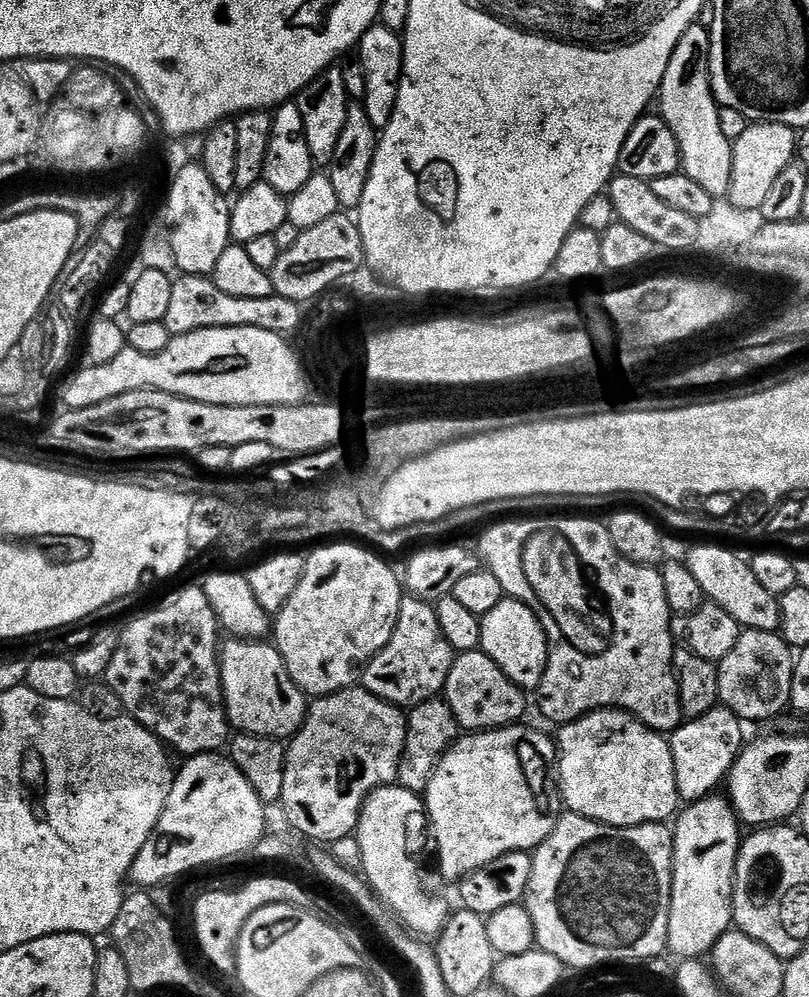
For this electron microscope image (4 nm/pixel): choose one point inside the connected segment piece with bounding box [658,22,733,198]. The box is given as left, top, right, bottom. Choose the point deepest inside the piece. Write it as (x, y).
(687, 104)

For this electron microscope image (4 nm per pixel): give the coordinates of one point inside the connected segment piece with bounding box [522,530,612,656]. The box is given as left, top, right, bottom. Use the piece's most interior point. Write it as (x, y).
(549, 566)

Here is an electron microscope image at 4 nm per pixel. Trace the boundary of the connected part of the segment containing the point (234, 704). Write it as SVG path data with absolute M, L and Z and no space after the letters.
M227 639L220 651L220 681L229 725L241 733L277 740L294 736L307 716L308 700L289 676L275 645Z

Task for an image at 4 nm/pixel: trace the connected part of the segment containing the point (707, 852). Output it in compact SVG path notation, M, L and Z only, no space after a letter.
M713 794L706 800L689 803L675 817L672 828L672 889L666 948L669 953L680 956L676 958L681 961L707 957L724 933L733 927L732 887L736 881L736 859L742 843L742 828L731 804L727 799L720 797L719 800L718 797L719 795Z

